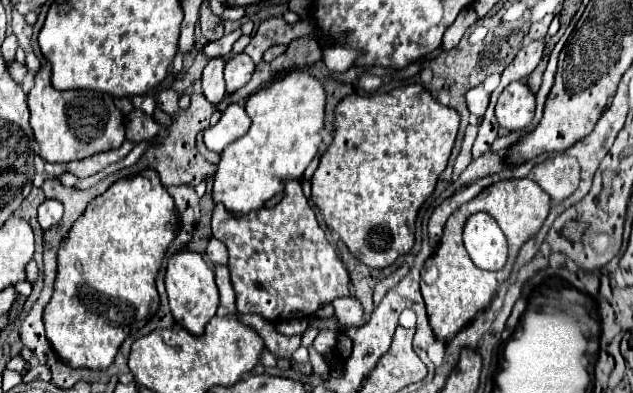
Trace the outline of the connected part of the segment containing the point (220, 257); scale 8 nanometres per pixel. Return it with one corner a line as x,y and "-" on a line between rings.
215,236
209,238
209,244
207,244
207,252
205,252
207,260
211,264
227,264
227,248
221,240
217,240

